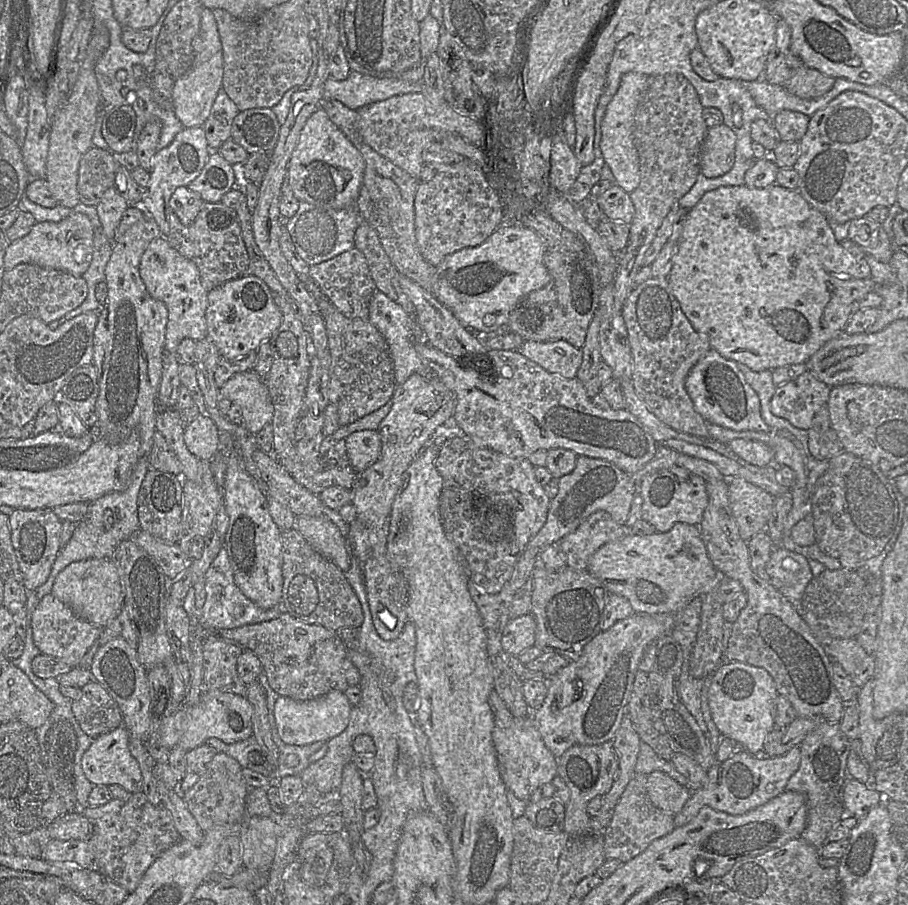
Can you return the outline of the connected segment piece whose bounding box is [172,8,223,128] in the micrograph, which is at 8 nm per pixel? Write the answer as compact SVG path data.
M204 8L201 14L200 30L192 41L193 62L189 70L173 87L173 111L184 128L199 127L210 114L213 102L222 87L223 52L212 10Z

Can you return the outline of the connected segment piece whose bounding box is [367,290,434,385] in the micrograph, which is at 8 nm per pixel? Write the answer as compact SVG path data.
M376 290L369 303L367 319L387 342L393 361L396 385L403 384L412 374L419 374L425 377L434 376L430 368L422 363L413 347L413 342L416 338L423 339L423 333L420 332L414 316L411 316L400 303L391 300L384 293Z

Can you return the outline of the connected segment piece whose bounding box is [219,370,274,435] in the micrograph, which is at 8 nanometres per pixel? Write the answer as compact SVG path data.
M254 371L236 373L219 388L219 393L241 408L243 426L252 434L271 423L274 407L269 390L265 380Z

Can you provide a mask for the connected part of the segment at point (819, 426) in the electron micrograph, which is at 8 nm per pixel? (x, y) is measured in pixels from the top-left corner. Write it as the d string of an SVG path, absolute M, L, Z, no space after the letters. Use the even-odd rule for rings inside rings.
M826 405L818 411L808 430L808 449L817 460L829 460L843 451L842 443L832 428Z

